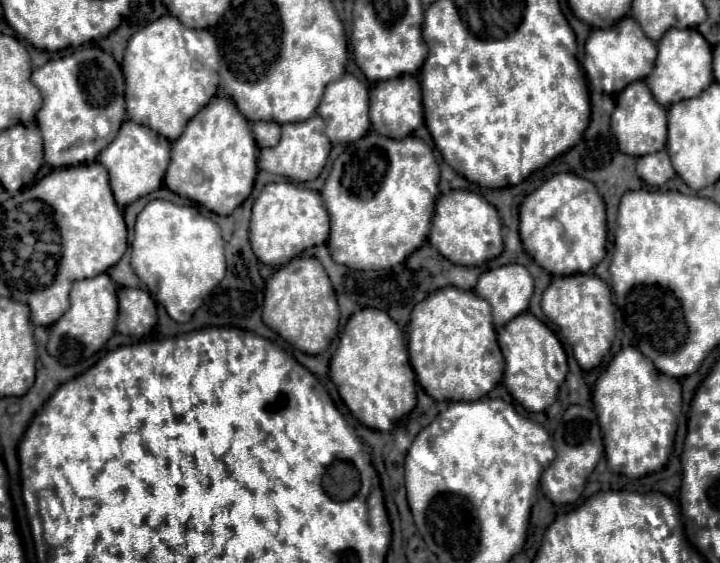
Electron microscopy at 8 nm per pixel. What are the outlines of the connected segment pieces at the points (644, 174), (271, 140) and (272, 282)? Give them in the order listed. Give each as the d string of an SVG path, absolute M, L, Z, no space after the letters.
M665 150L655 154L645 154L637 160L637 174L649 186L663 186L675 176L669 154Z
M253 122L253 134L259 148L271 148L281 138L281 126L275 122Z
M293 258L267 280L263 322L305 354L315 356L327 350L339 328L339 306L331 280L317 258Z

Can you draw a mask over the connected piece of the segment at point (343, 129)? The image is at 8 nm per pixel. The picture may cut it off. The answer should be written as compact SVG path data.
M345 74L343 78L335 80L333 84L329 84L325 88L325 94L323 94L323 100L317 108L317 114L325 120L327 136L333 144L351 144L351 142L357 142L361 136L365 136L365 132L369 132L371 120L369 120L367 104L369 104L367 86L361 84L351 74Z

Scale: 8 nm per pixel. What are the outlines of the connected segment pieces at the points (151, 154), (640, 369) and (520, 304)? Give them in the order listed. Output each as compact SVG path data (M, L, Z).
M131 120L123 122L117 138L99 154L99 162L107 168L111 178L111 188L117 204L121 208L129 206L141 196L151 194L163 182L165 168L169 164L169 140L157 136L151 128L135 124Z
M629 346L615 354L597 380L593 402L603 432L605 456L613 472L639 478L659 472L667 464L682 403L681 384L675 378L657 372L647 356L641 356L637 348Z
M501 266L485 272L479 278L475 294L491 304L493 322L497 328L501 328L515 316L527 312L533 296L533 278L525 266Z

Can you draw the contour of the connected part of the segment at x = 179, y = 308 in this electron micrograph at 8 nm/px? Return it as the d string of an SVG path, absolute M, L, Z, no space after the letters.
M151 200L139 214L135 222L135 238L131 244L131 266L139 280L149 288L149 294L155 302L163 304L167 314L175 322L189 322L193 312L211 296L211 290L225 276L225 240L221 228L199 214L191 206L177 206L169 200Z

